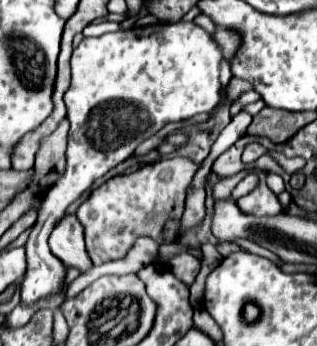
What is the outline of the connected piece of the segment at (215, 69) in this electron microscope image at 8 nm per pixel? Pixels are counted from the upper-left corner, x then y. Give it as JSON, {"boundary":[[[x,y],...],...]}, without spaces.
{"boundary":[[[193,22],[153,24],[153,26],[145,26],[145,28],[137,28],[137,26],[135,26],[135,28],[125,30],[125,32],[119,30],[119,32],[113,32],[113,34],[103,34],[103,36],[99,36],[99,38],[83,38],[83,40],[81,40],[81,44],[73,50],[73,56],[71,56],[71,86],[69,86],[69,90],[65,92],[65,98],[63,98],[63,100],[65,100],[65,106],[67,106],[67,120],[71,122],[71,128],[69,128],[69,146],[67,146],[67,152],[65,152],[65,154],[67,154],[67,170],[65,170],[65,174],[55,182],[55,186],[47,192],[47,196],[45,196],[41,208],[39,208],[37,222],[31,226],[29,240],[27,240],[27,244],[25,244],[25,248],[27,248],[27,272],[25,272],[25,276],[23,276],[23,280],[21,280],[21,302],[33,304],[33,302],[37,302],[39,298],[45,298],[45,296],[49,296],[49,294],[59,292],[61,286],[63,286],[65,266],[63,266],[63,262],[61,262],[59,258],[55,258],[55,256],[51,254],[51,250],[49,250],[49,246],[47,246],[47,238],[49,238],[49,234],[51,234],[55,222],[61,218],[61,214],[65,214],[67,206],[69,206],[73,200],[77,200],[77,198],[79,198],[97,178],[101,178],[101,176],[107,174],[111,168],[115,168],[117,164],[121,164],[123,160],[127,160],[143,140],[147,140],[149,136],[157,134],[165,124],[169,124],[169,122],[181,122],[181,120],[193,118],[193,116],[197,116],[197,114],[211,112],[211,110],[219,104],[219,100],[221,100],[221,90],[223,90],[223,88],[221,88],[221,82],[219,82],[219,62],[221,62],[221,48],[219,48],[219,44],[217,44],[201,26],[197,26],[197,24],[193,24]]]}

